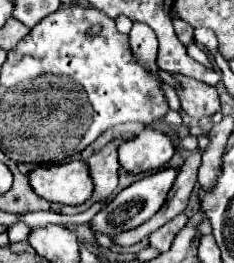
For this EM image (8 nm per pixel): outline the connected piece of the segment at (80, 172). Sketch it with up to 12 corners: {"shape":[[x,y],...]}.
{"shape":[[84,160],[36,168],[34,192],[50,202],[78,206],[94,184]]}

